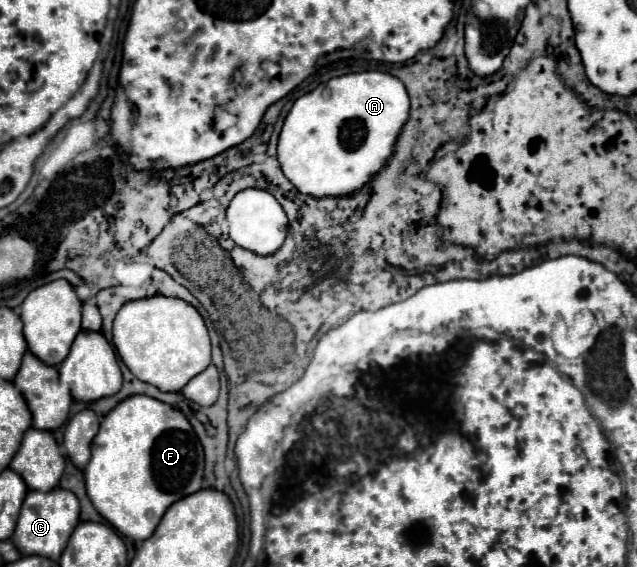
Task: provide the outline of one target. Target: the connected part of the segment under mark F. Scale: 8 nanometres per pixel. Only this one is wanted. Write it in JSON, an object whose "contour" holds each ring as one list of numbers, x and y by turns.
{"contour":[[138,394,126,398,102,418,84,478,88,498,100,516,122,536,146,540,174,502,202,488,204,452,180,410]]}

